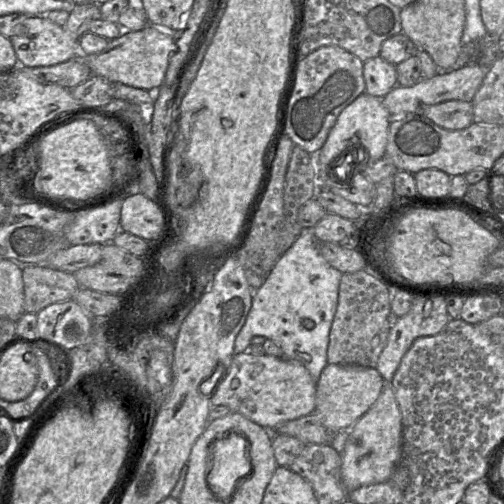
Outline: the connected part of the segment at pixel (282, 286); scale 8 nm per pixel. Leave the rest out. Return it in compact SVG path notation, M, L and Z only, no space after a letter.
M313 227L302 228L301 234L276 262L262 286L253 291L251 308L234 343L234 354L239 354L246 351L254 336L271 339L283 350L285 358L301 362L316 383L328 365L329 333L337 309L339 284L343 274L322 257L317 249L317 241L322 240L315 237Z

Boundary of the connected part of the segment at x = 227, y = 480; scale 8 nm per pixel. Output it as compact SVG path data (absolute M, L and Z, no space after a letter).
M229 433L211 445L206 469L207 484L219 499L230 499L251 473L249 442L241 434Z

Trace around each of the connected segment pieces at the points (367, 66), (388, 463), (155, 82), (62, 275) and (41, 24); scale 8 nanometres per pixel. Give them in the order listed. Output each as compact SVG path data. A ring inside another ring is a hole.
M376 56L364 62L365 93L382 99L398 85L396 66Z
M385 384L374 405L348 430L348 440L341 453L342 482L348 493L362 486L378 484L390 480L402 458L402 418L393 388Z
M147 25L144 29L139 31L122 33L118 38L109 40L107 47L102 52L84 55L84 62L91 69L93 75L101 76L111 83L122 83L155 93L164 84L169 59L174 50L174 38L171 32L175 32L175 30L162 30L153 25Z
M23 266L24 311L38 314L45 307L72 300L79 289L74 273L49 266Z
M45 15L29 16L22 24L26 27L26 34L10 38L19 66L52 66L79 53L78 41Z

